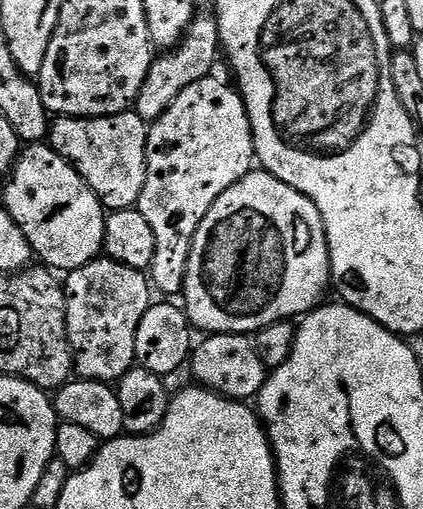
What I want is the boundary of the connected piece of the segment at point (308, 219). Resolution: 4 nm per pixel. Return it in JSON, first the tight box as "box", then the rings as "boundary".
{"box":[184,170,330,336],"boundary":[[[252,170],[240,182],[236,182],[228,190],[224,190],[224,194],[220,194],[220,198],[216,198],[212,210],[208,210],[204,222],[200,222],[200,230],[196,232],[196,238],[190,251],[188,270],[186,271],[186,287],[184,289],[186,304],[184,303],[184,311],[187,320],[197,331],[199,328],[202,334],[217,334],[219,332],[231,332],[234,336],[256,334],[260,329],[273,324],[293,321],[295,319],[293,316],[302,318],[313,312],[315,308],[323,303],[322,295],[326,292],[326,284],[328,288],[330,283],[330,247],[326,237],[324,218],[320,214],[320,210],[316,210],[316,206],[310,199],[304,194],[300,194],[300,190],[280,182],[280,178],[276,178],[271,172]]]}

